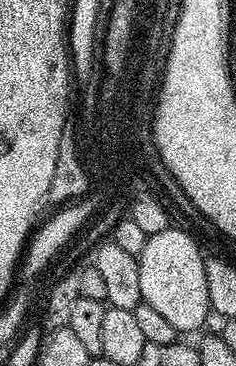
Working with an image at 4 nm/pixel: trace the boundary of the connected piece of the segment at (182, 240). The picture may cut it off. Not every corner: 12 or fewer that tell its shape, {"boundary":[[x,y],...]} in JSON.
{"boundary":[[178,225],[146,236],[142,302],[180,333],[211,318],[206,259]]}

